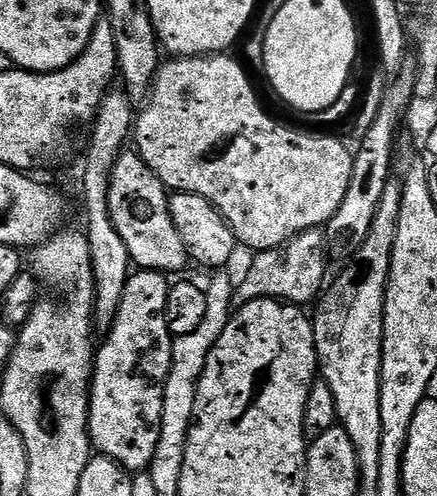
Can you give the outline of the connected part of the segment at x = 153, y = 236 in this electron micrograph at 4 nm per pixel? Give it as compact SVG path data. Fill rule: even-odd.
M122 153L116 160L110 177L108 209L116 233L127 247L131 260L135 264L138 262L139 268L171 273L170 271L184 270L186 263L191 262L186 246L180 241L180 235L176 233L170 217L167 188L137 153Z

